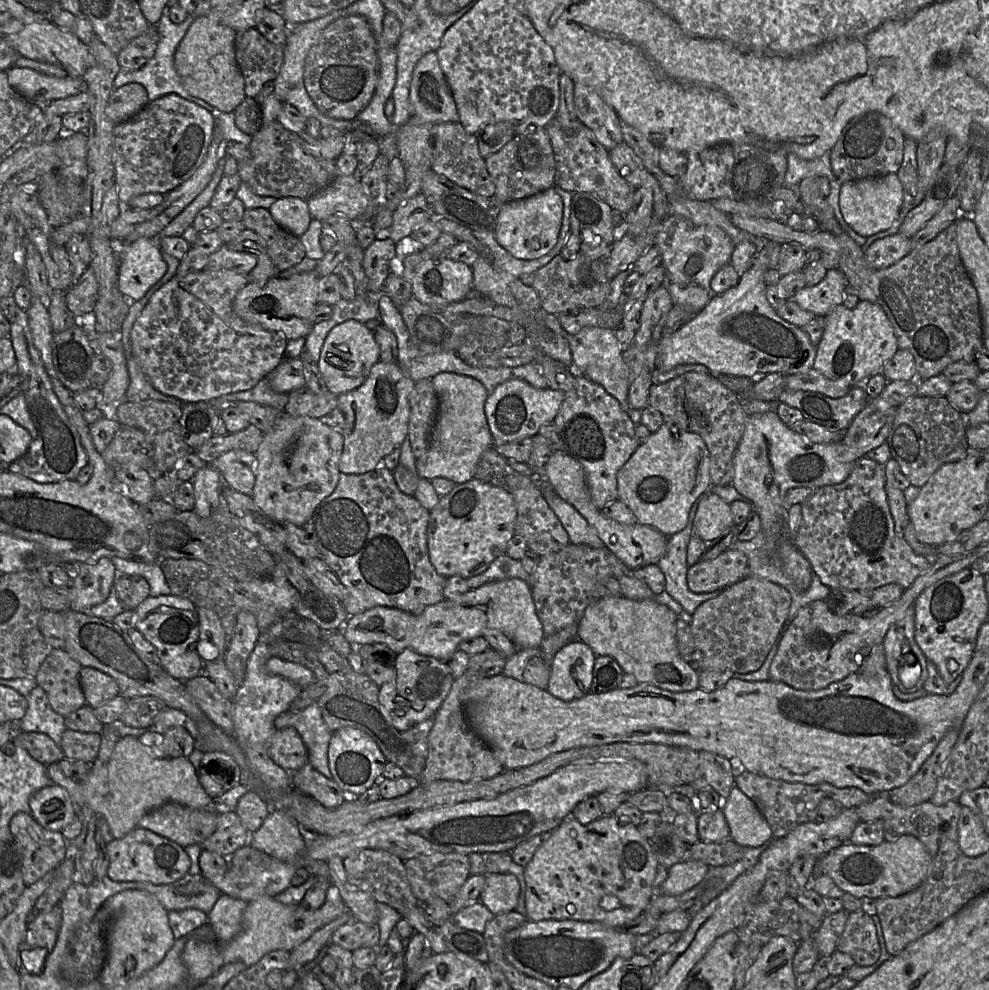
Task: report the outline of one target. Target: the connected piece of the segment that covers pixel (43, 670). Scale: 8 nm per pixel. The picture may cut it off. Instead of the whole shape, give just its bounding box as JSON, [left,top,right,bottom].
[34,649,87,717]

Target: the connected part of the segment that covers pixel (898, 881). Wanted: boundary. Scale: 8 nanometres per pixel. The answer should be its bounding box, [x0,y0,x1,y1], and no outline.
[820,835,932,898]

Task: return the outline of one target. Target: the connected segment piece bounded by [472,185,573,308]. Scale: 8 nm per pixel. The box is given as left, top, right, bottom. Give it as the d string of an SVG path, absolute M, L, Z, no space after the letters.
M554 185L556 192L561 196L563 200L563 219L562 226L559 233L559 237L557 243L552 248L552 250L537 259L533 260L523 260L515 258L508 250L502 247L498 241L496 240L494 231L474 231L474 236L479 239L483 244L485 244L490 251L492 252L493 260L486 260L483 256L479 255L476 262L472 265L473 271L473 285L474 290L479 294L490 298L492 301L497 304L507 306L510 308L519 308L519 302L515 299L515 297L511 293L511 283L515 279L520 279L523 274L534 274L539 268L545 266L549 263L555 256L557 256L564 244L566 243L566 239L569 235L570 231L570 208L571 208L571 192L565 191L559 186Z

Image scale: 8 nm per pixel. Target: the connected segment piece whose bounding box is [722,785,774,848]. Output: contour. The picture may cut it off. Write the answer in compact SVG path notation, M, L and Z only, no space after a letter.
M737 786L731 788L722 809L730 829L730 838L743 847L760 847L774 837L755 803Z

